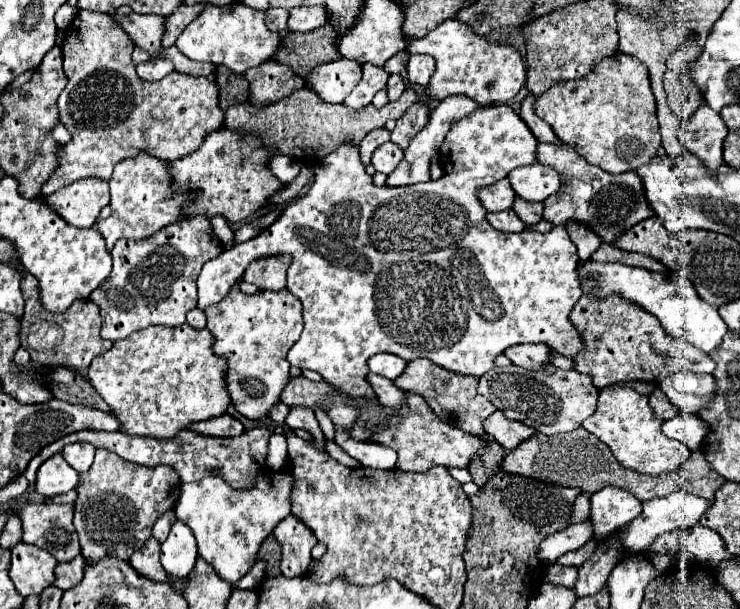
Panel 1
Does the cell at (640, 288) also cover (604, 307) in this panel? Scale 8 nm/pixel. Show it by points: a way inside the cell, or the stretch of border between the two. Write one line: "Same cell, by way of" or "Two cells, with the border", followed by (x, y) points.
Two cells, with the border (597, 280), (597, 297), (611, 297), (613, 293), (618, 293), (627, 301), (635, 302), (638, 306), (641, 306), (641, 309), (647, 310), (652, 314)

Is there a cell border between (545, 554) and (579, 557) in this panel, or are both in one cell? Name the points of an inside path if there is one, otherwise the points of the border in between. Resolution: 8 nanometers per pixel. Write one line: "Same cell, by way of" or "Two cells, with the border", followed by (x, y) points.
Two cells, with the border (556, 563), (560, 556), (579, 550), (584, 544), (594, 539)

